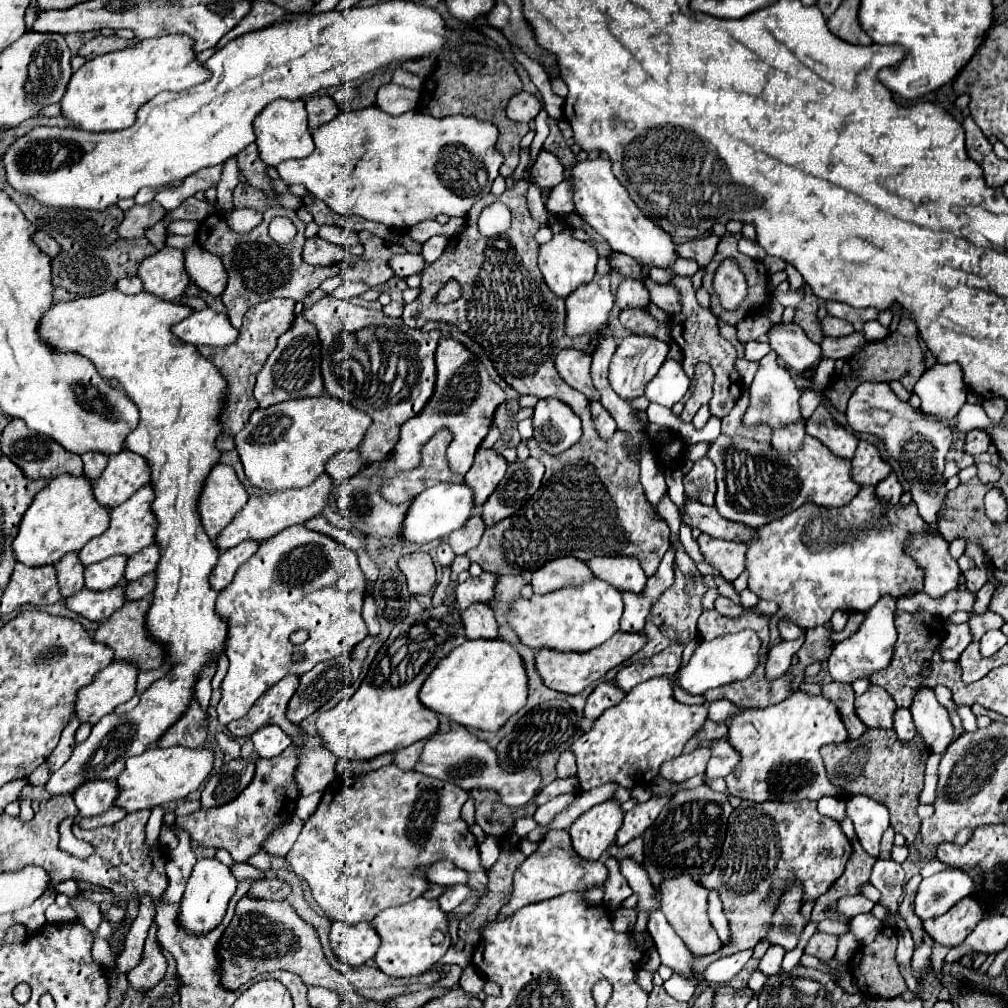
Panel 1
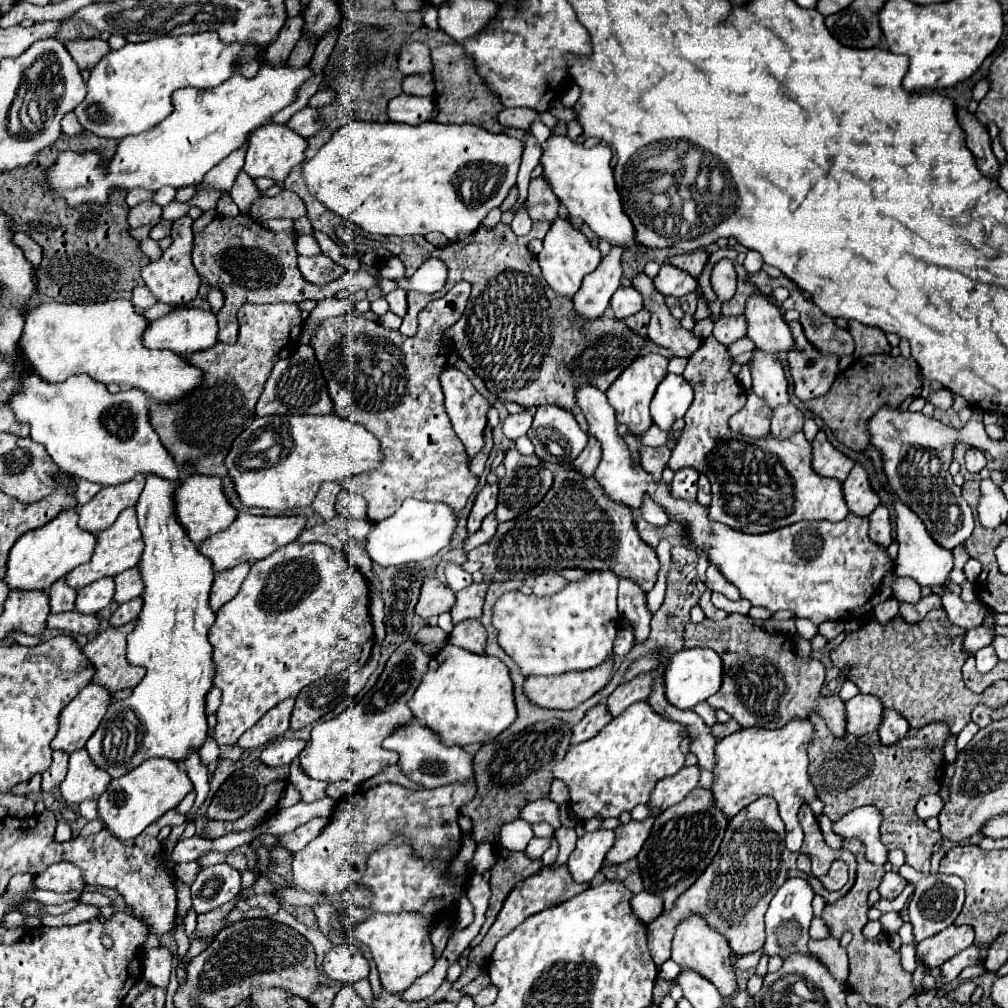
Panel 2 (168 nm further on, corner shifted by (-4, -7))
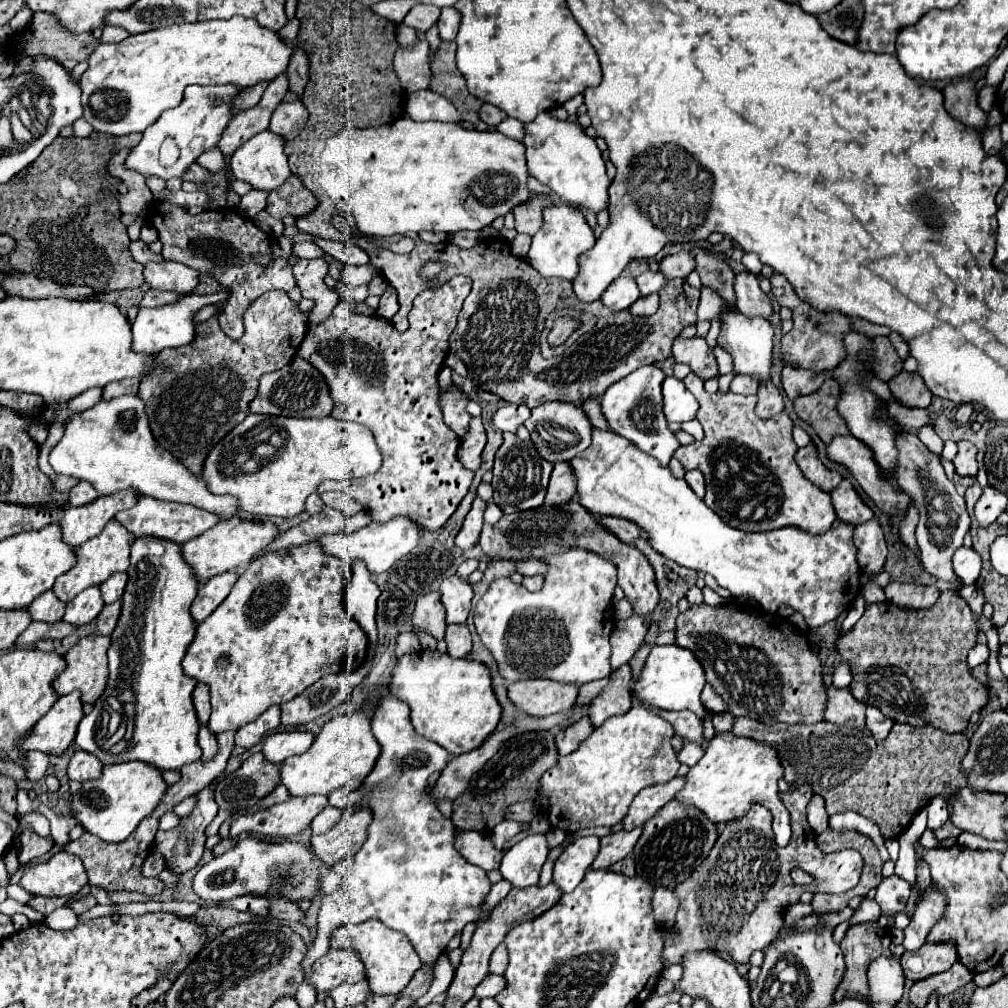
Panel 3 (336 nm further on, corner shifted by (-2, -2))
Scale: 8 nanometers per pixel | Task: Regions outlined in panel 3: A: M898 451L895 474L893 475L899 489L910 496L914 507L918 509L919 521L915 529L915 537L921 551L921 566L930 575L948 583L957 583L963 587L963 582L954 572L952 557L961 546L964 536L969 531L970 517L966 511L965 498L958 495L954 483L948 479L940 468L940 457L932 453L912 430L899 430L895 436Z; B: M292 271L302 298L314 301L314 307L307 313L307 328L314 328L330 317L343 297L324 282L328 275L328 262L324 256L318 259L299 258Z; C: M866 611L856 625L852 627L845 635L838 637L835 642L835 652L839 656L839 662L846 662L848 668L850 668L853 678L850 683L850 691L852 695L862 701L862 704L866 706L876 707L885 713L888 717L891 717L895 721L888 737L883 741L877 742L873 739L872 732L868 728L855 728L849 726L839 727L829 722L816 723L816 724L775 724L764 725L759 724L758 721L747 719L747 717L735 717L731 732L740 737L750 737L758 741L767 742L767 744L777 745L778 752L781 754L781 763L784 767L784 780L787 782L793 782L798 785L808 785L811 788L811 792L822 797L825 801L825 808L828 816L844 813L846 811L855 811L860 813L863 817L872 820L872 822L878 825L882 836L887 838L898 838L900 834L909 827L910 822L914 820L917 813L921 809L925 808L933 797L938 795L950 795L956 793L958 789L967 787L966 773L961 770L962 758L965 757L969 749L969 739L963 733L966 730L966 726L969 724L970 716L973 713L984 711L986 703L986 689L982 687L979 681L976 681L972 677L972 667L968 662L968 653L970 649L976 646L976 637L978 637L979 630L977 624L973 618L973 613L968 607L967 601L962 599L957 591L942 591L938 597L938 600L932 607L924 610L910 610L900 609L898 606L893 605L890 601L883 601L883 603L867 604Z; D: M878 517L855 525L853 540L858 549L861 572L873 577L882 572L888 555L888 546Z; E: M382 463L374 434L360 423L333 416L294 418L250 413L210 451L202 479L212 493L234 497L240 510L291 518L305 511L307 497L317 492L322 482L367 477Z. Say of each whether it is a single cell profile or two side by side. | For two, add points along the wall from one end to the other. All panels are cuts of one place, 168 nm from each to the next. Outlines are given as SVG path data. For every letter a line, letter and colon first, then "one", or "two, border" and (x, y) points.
A: one
B: one
C: two, border (895, 723), (904, 722), (914, 726), (931, 725), (945, 732), (962, 733)
D: one
E: one

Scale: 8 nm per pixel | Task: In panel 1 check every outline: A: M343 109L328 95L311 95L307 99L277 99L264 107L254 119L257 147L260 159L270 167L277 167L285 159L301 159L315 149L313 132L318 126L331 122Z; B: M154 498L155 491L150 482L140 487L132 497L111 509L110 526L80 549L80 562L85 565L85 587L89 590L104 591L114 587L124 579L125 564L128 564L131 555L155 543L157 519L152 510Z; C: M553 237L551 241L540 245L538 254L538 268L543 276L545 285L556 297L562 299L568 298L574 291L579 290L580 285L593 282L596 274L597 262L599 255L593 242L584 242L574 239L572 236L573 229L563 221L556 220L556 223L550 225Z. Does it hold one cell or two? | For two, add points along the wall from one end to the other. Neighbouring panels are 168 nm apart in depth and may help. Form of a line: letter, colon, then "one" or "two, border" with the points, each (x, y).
A: two, border (306, 99), (304, 101), (304, 109), (308, 130), (311, 133)
B: two, border (128, 558), (121, 553), (112, 554), (109, 557), (85, 566)
C: one

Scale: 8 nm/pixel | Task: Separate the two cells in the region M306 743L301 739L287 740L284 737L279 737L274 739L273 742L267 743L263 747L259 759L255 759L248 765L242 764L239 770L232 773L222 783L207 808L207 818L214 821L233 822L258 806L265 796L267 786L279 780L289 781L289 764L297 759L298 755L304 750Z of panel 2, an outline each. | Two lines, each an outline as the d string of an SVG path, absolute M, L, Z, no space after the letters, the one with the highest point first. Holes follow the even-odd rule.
M279 737L263 747L259 759L269 767L289 765L301 754L306 743L301 739L287 740L287 738Z
M255 759L254 762L252 761L248 765L242 764L242 767L232 773L214 794L211 804L207 808L207 818L209 820L224 822L233 822L242 818L242 816L262 802L267 786L279 780L288 782L289 774L289 765L269 767L264 765L264 762L260 759Z

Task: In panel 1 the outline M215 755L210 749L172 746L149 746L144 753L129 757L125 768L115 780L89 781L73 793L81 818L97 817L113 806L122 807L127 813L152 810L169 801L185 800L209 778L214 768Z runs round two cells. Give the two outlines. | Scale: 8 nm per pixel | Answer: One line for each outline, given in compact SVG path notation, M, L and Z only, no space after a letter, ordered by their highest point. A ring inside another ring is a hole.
M149 746L144 753L129 757L125 768L116 780L120 795L115 806L127 813L139 810L152 810L169 801L185 800L209 778L214 768L215 755L210 749L172 746L158 748Z
M116 780L89 781L73 793L76 808L81 818L97 817L115 806L120 795Z

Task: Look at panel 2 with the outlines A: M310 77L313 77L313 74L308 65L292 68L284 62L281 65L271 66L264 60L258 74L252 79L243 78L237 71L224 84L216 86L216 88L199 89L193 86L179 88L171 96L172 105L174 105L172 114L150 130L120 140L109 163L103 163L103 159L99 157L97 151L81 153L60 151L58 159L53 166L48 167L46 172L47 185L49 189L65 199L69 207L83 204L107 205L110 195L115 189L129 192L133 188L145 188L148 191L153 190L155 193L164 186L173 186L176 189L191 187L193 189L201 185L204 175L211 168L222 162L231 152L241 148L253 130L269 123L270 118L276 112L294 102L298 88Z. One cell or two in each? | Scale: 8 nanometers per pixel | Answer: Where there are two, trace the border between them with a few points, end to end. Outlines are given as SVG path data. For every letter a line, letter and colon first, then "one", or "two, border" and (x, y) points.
A: one

